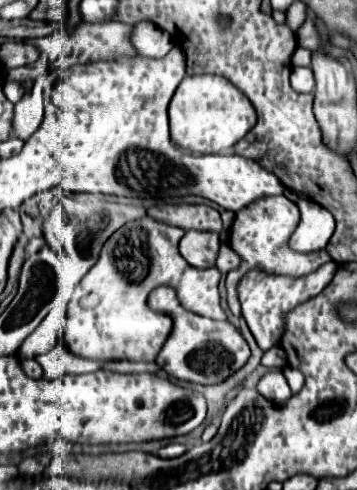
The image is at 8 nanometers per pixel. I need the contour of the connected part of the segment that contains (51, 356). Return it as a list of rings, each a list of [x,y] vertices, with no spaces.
[[[56,345],[52,351],[38,355],[36,361],[44,369],[44,379],[58,379],[68,373],[92,373],[98,367],[102,369],[102,361],[82,359],[80,355],[74,355],[70,349],[66,349],[66,345]]]

